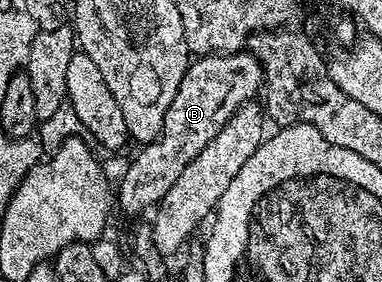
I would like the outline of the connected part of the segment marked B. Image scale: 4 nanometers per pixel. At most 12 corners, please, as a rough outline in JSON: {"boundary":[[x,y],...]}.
{"boundary":[[252,52],[190,63],[115,196],[137,216],[262,91]]}

